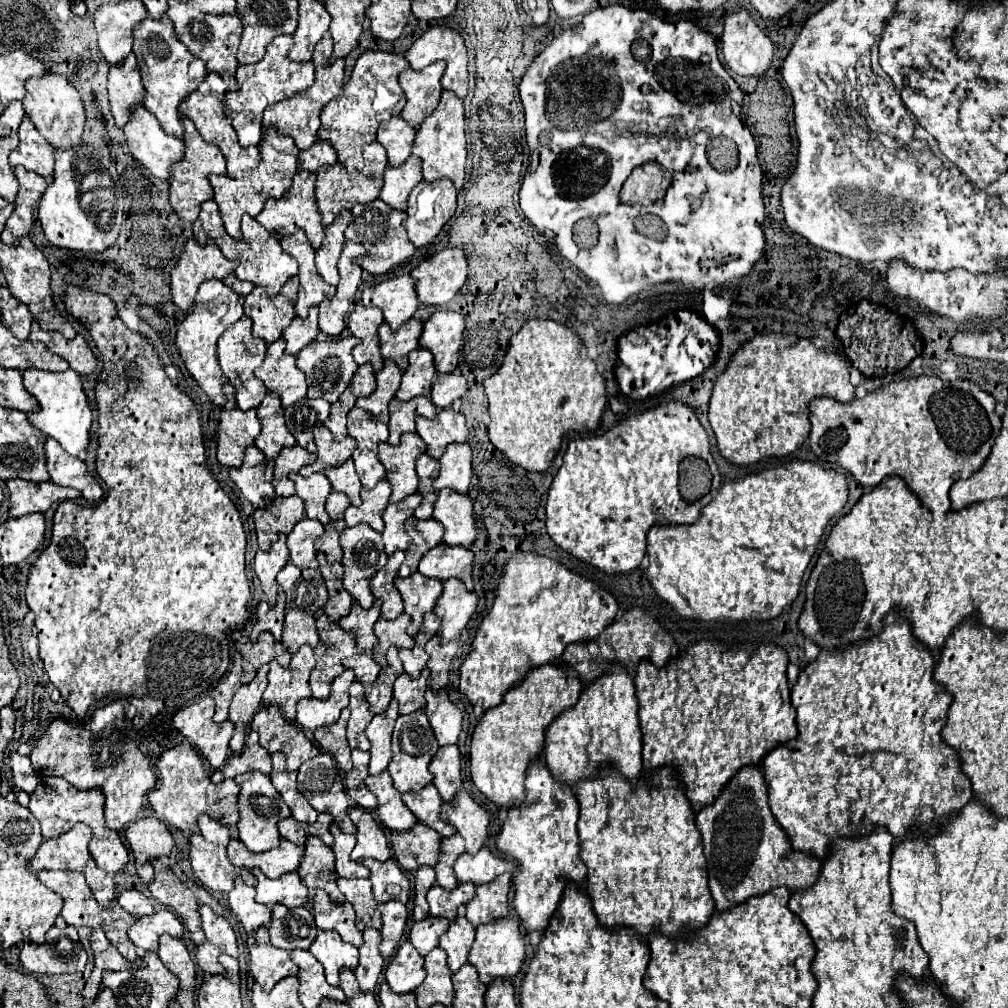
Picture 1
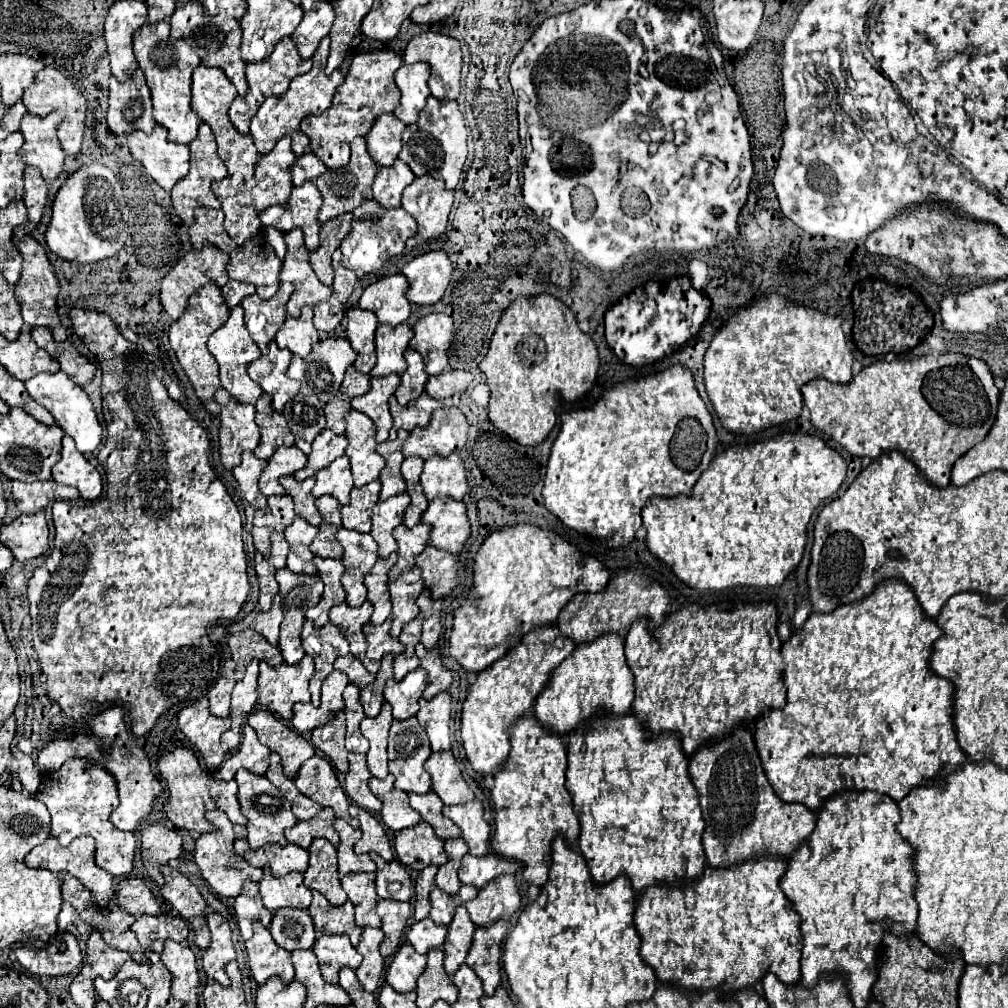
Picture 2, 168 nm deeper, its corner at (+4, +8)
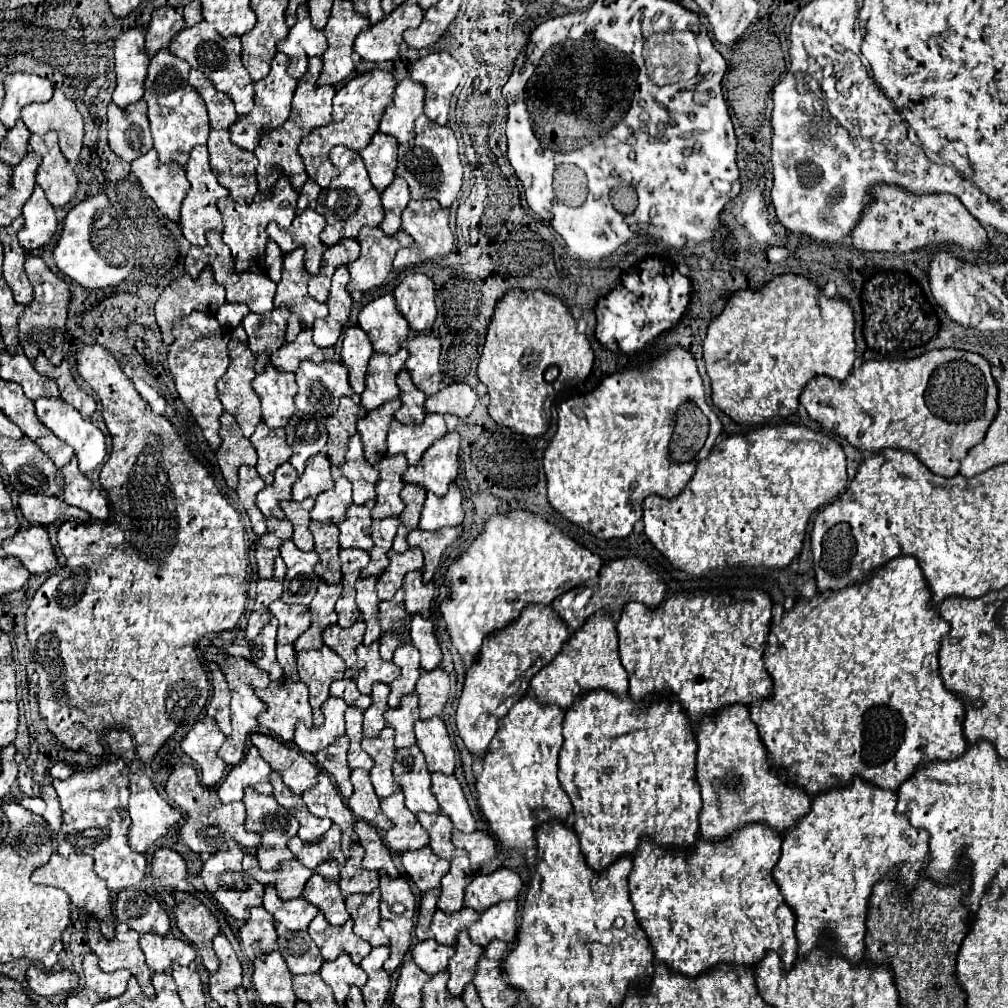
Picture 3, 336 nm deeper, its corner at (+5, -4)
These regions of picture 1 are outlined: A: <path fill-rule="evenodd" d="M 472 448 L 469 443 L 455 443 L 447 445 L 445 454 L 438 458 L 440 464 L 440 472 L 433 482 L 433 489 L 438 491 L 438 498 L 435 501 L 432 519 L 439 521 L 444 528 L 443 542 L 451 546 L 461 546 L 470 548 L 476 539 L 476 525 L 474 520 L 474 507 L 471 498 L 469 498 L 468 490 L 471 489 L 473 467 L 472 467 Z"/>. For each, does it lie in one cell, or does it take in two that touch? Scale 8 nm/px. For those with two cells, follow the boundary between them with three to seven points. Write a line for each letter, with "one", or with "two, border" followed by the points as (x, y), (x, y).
A: two, border (438, 491), (442, 487), (452, 487), (461, 493), (467, 493)

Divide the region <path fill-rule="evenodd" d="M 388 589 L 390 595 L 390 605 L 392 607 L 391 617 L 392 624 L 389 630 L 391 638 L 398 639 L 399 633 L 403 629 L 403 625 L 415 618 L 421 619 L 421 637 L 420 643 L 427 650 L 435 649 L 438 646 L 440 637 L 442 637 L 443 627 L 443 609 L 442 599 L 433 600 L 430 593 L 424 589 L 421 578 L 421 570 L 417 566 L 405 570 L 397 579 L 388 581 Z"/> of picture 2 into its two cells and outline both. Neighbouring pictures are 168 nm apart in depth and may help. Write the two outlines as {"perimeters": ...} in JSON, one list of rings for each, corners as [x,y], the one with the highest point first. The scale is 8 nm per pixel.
{"perimeters":[[[[412,566],[397,579],[388,581],[388,589],[392,607],[389,636],[398,639],[403,625],[418,617],[416,601],[424,589],[420,568]]],[[[423,589],[416,601],[418,618],[421,619],[422,624],[420,643],[427,650],[437,648],[440,637],[442,637],[444,629],[442,601],[442,599],[431,599],[430,593],[426,589]]]]}

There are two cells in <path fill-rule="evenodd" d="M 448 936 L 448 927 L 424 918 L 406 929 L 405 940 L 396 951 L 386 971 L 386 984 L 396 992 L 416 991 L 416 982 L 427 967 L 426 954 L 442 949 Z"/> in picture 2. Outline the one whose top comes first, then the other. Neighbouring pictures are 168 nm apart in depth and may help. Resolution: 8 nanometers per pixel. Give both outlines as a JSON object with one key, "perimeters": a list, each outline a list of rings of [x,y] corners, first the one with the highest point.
{"perimeters":[[[[424,918],[416,921],[406,929],[405,940],[415,948],[419,954],[427,954],[430,950],[442,949],[448,936],[448,927],[435,924],[433,920]]],[[[403,940],[392,960],[386,971],[385,983],[396,992],[416,991],[416,982],[427,967],[427,956],[419,954],[409,941]]]]}

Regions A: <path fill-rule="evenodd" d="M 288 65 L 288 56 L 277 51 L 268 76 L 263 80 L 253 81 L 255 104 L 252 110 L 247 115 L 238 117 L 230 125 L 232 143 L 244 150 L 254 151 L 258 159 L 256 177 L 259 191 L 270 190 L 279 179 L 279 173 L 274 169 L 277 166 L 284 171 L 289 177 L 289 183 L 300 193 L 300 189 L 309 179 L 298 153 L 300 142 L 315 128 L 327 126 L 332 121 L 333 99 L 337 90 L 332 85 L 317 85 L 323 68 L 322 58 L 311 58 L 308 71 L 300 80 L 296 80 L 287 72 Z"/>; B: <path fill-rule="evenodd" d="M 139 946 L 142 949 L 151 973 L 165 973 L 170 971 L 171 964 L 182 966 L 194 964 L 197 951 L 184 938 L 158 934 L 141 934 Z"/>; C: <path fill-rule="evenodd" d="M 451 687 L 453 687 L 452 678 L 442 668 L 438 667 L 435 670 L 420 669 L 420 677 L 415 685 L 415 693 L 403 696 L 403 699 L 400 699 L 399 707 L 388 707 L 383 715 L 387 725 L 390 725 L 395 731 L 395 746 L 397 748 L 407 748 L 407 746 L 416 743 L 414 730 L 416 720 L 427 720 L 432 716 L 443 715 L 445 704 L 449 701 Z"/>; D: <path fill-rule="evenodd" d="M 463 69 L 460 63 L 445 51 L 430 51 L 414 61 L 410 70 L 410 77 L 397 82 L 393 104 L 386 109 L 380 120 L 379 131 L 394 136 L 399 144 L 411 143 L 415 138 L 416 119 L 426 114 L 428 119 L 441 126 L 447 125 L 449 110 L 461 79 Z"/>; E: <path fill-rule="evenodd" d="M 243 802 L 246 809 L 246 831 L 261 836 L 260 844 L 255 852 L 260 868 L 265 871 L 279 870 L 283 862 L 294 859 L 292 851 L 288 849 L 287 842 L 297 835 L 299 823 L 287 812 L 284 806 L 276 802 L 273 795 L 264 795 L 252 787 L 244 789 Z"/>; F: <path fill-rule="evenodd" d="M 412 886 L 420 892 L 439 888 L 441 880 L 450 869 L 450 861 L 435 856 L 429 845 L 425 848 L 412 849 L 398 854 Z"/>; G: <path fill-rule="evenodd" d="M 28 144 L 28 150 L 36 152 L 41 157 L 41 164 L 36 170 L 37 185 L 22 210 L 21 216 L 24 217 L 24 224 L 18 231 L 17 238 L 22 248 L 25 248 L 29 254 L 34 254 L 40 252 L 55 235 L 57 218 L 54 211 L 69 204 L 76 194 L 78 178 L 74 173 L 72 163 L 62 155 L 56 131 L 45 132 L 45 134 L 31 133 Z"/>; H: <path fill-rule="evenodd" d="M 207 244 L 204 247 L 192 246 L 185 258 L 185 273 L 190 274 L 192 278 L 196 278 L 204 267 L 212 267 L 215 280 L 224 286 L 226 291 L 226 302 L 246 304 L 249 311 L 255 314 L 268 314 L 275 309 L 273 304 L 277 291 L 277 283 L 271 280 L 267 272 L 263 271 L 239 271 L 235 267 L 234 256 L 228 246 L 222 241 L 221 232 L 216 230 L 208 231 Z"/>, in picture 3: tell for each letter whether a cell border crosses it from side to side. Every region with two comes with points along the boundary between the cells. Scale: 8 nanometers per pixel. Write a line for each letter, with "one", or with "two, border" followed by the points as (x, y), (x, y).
A: two, border (298, 80), (291, 97), (288, 116), (279, 126), (267, 131), (259, 139), (254, 150)
B: one
C: two, border (414, 693), (418, 697), (419, 718)
D: two, border (409, 77), (419, 82), (424, 88), (423, 113)
E: one
F: one
G: two, border (37, 185), (43, 190), (47, 201), (54, 209)
H: one

